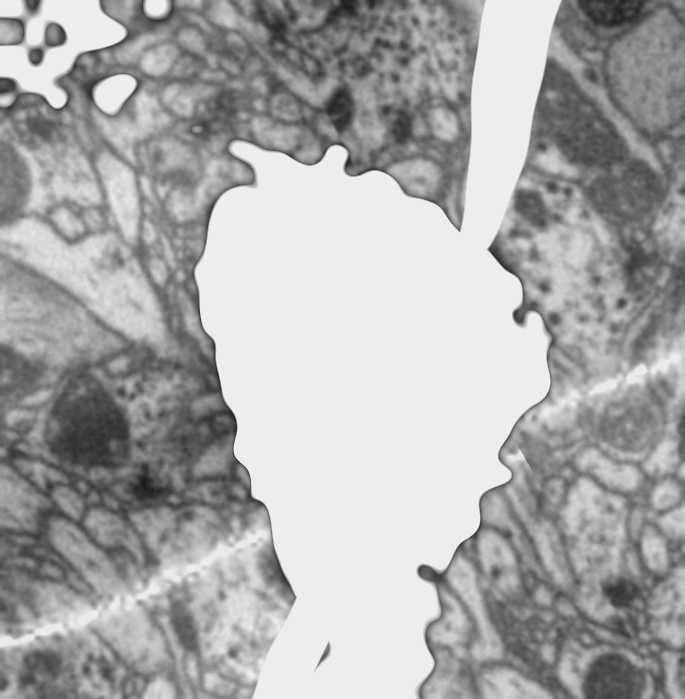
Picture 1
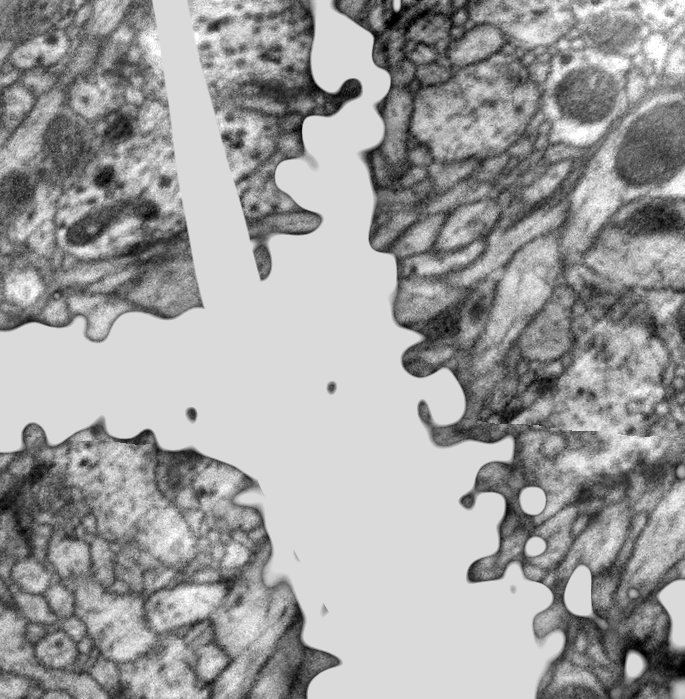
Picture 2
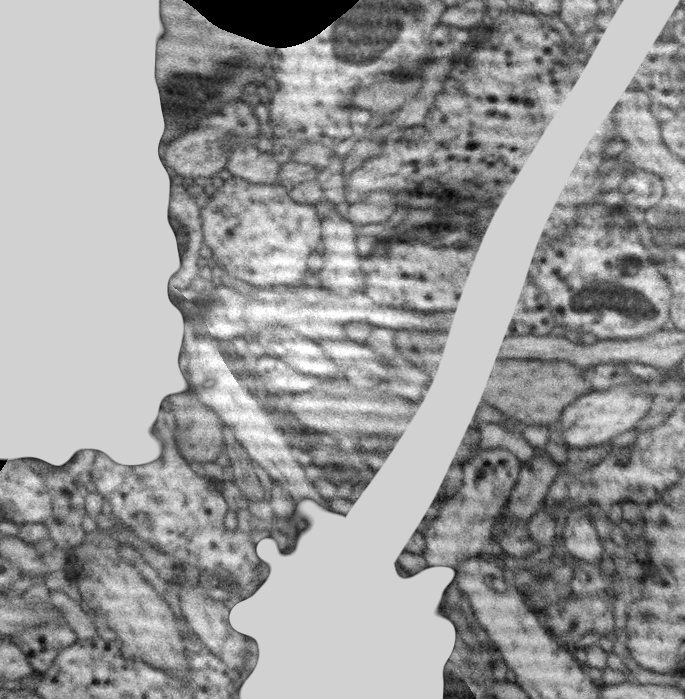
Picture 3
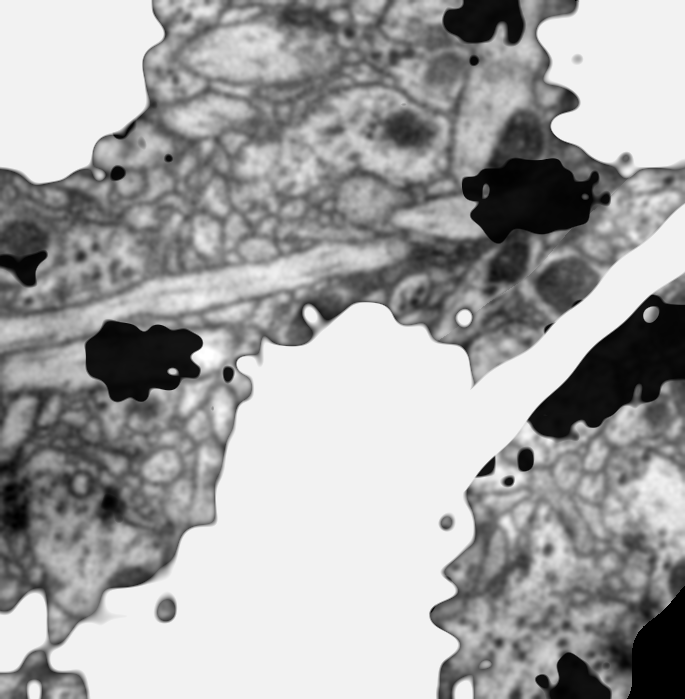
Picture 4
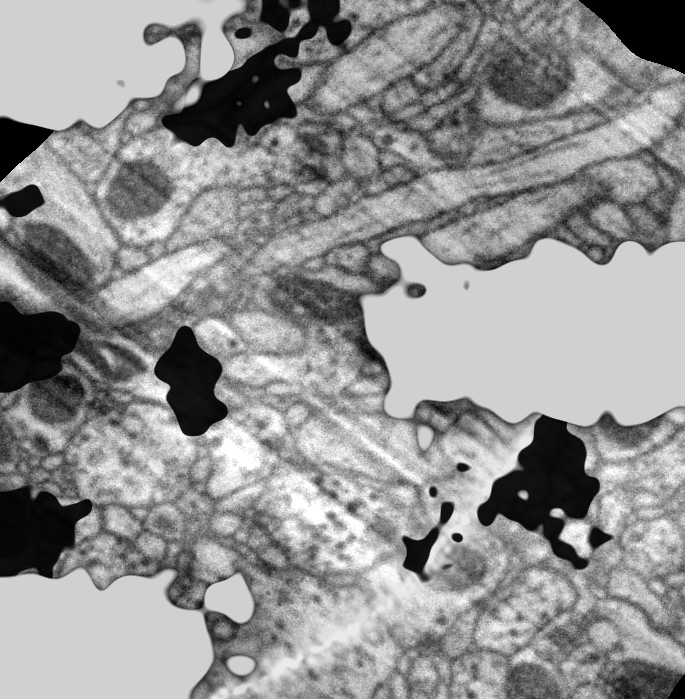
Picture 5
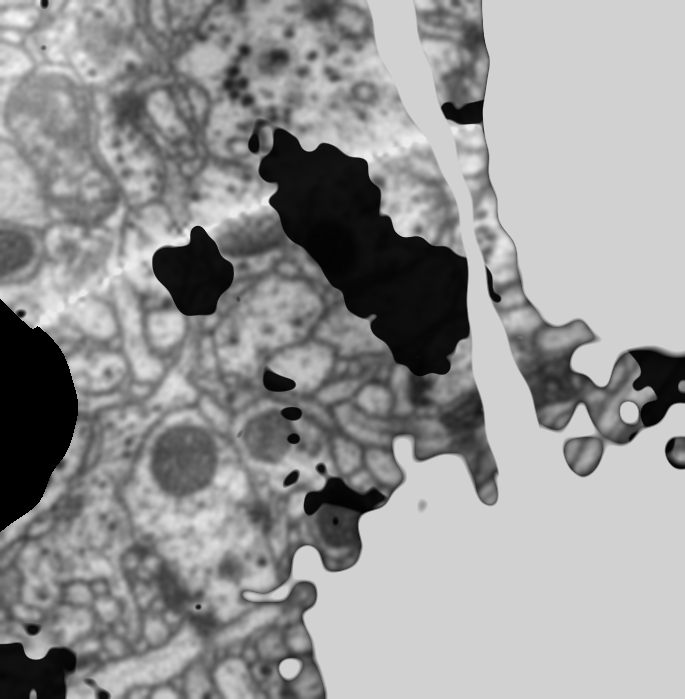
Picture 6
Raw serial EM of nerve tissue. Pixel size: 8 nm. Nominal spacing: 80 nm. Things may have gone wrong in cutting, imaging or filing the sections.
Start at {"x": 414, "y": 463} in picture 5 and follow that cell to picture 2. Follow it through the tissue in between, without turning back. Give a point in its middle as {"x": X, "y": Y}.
{"x": 189, "y": 293}

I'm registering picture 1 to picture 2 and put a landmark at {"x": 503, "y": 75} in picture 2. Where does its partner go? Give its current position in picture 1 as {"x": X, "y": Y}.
{"x": 624, "y": 579}

